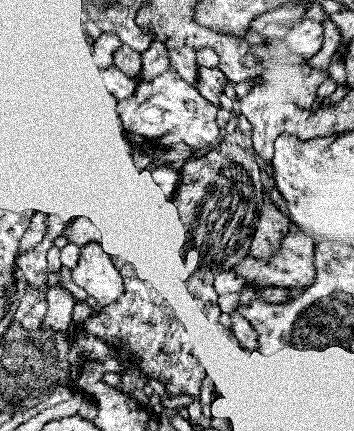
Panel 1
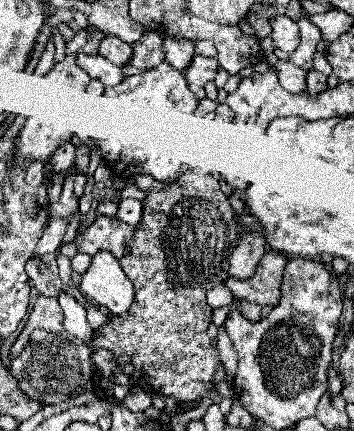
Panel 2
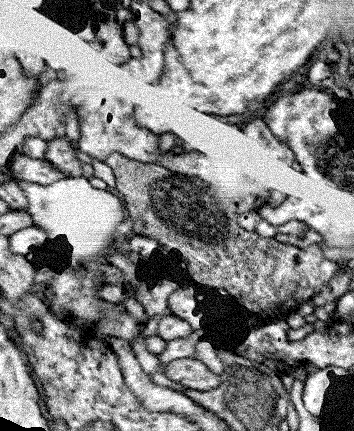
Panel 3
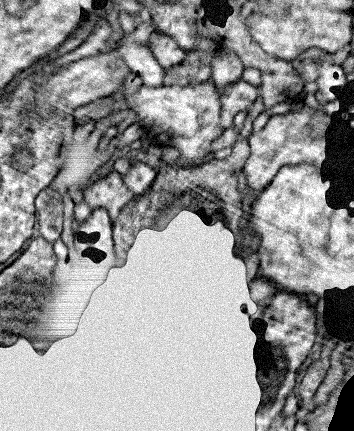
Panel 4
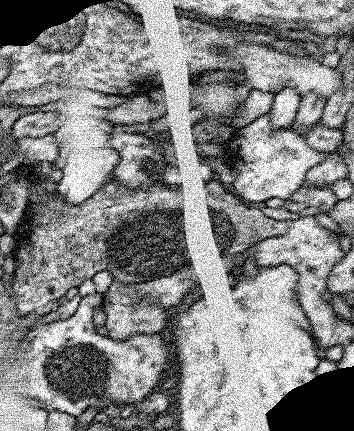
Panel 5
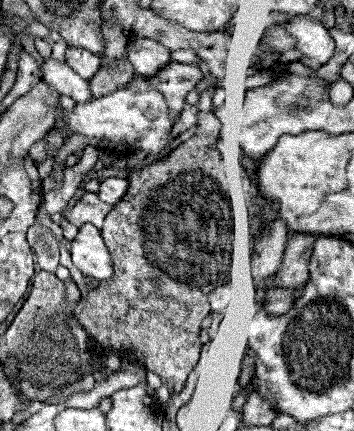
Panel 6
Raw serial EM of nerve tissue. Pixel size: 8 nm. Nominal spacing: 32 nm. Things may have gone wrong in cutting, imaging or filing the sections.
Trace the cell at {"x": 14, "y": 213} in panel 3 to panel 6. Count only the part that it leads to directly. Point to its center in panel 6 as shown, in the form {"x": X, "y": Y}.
{"x": 78, "y": 58}

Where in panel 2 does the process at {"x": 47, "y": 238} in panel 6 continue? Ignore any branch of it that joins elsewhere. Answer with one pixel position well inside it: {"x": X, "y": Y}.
{"x": 42, "y": 270}

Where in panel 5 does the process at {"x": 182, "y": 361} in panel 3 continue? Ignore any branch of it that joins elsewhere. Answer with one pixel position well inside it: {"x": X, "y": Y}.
{"x": 35, "y": 124}

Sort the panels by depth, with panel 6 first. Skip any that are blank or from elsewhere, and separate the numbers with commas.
6, 4, 2, 1, 5, 3

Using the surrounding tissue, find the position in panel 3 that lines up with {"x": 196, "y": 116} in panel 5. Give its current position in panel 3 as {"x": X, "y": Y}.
{"x": 98, "y": 289}

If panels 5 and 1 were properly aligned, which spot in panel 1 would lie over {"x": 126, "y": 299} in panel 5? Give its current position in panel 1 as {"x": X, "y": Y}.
{"x": 260, "y": 260}

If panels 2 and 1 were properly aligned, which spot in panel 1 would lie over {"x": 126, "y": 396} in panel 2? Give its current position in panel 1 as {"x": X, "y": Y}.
{"x": 116, "y": 381}

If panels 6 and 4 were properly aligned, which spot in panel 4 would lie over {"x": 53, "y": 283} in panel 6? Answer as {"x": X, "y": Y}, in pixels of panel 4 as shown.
{"x": 48, "y": 254}

